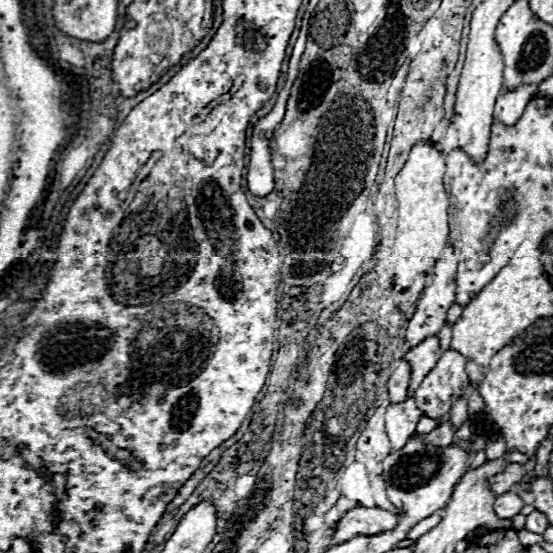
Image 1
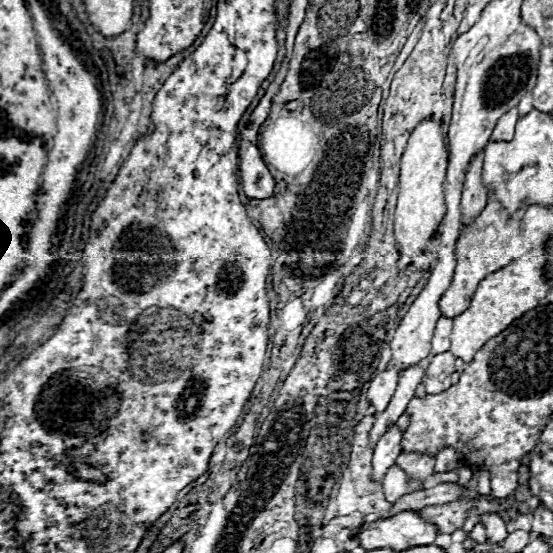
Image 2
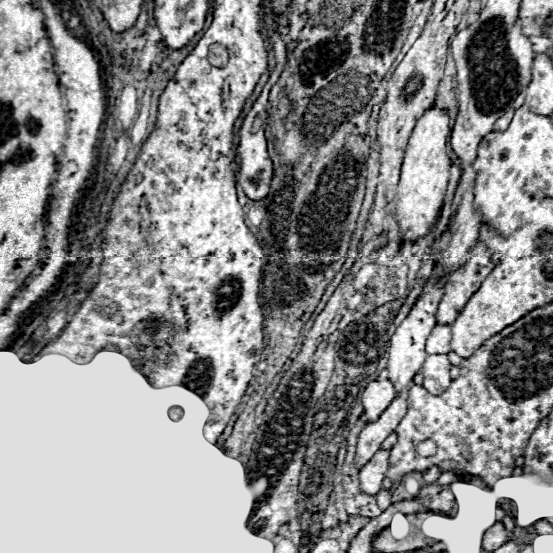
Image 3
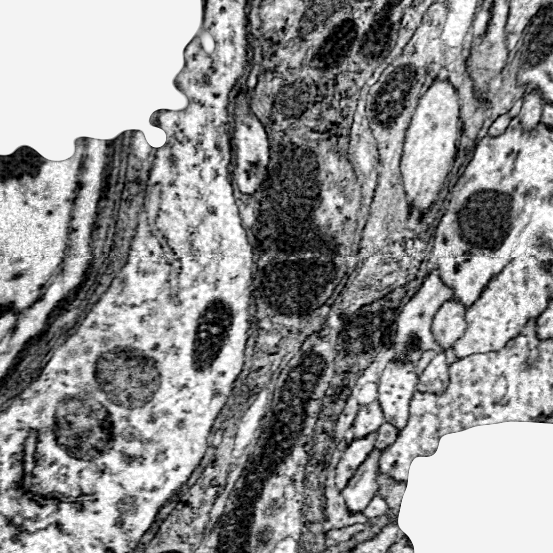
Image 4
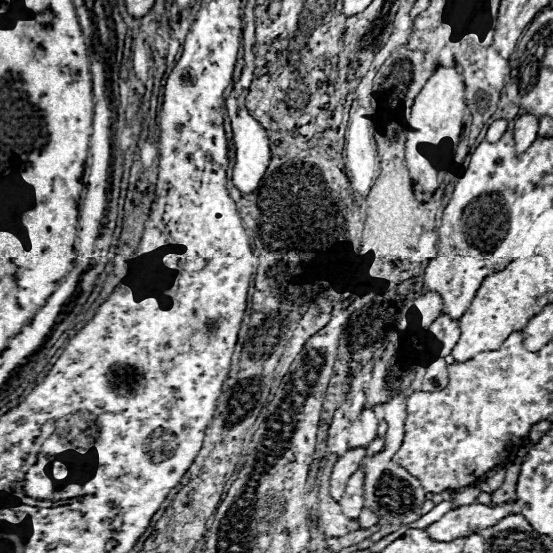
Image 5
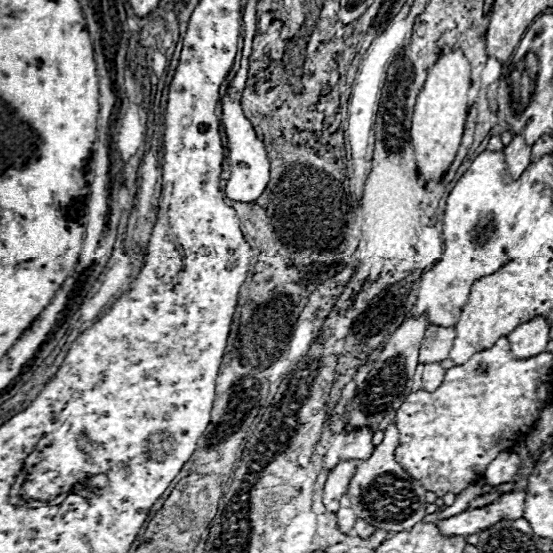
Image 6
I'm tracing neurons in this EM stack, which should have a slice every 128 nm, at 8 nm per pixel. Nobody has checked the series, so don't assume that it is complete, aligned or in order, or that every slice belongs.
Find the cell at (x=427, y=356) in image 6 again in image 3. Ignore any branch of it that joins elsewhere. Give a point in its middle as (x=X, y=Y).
(x=466, y=279)

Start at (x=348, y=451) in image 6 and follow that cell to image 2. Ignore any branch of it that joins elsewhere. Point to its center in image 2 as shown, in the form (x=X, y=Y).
(x=382, y=388)

